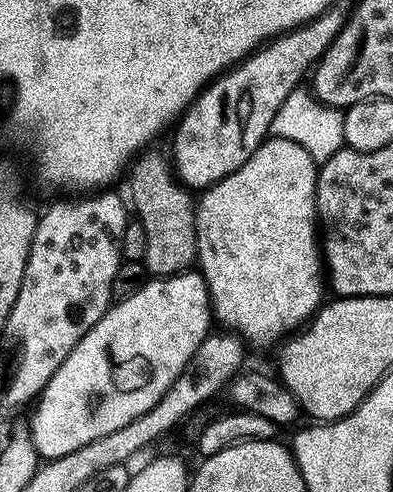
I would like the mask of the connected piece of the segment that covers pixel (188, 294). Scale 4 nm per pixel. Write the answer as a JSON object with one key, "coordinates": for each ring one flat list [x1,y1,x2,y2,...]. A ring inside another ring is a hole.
{"coordinates":[[195,270,150,279,142,283,135,294,116,301,103,318,79,340,37,398,29,429,38,455,46,460,71,454,72,450,114,433,141,417,151,406,155,406,175,382,175,378,189,365,195,350,209,334,212,322,209,288,205,277]]}

